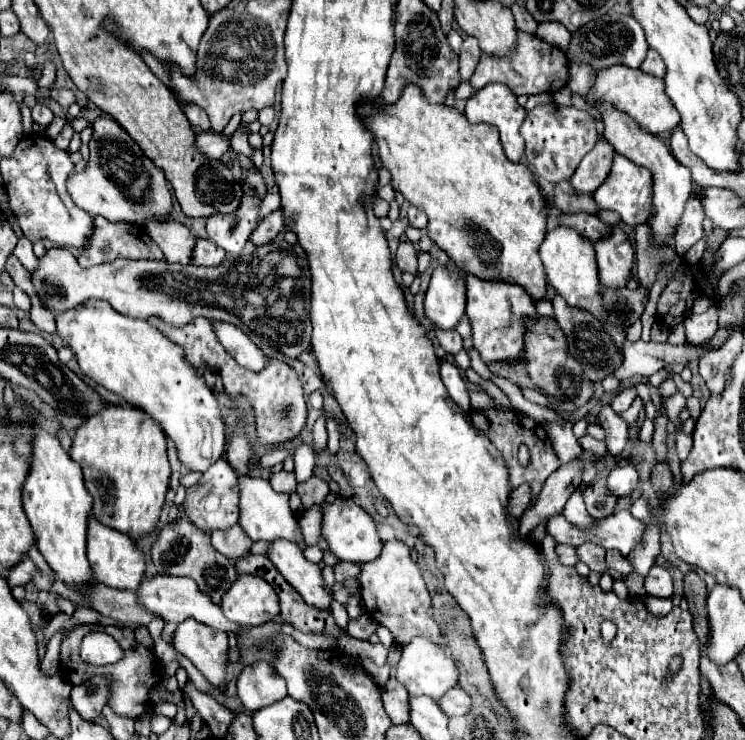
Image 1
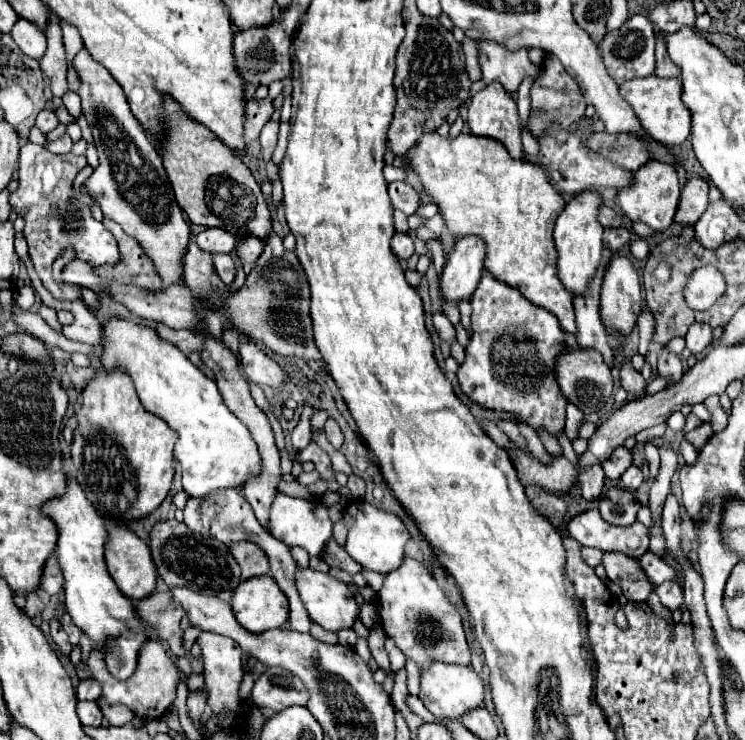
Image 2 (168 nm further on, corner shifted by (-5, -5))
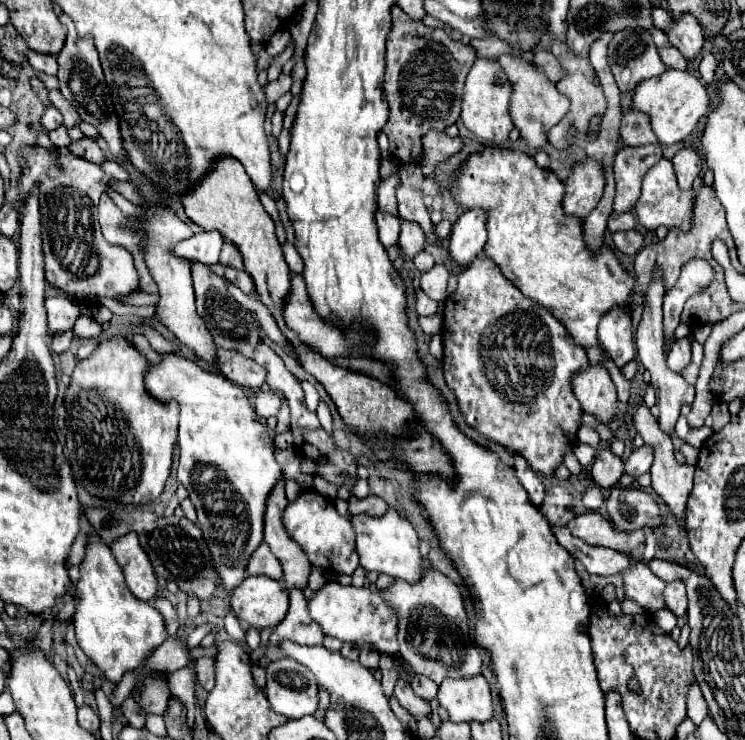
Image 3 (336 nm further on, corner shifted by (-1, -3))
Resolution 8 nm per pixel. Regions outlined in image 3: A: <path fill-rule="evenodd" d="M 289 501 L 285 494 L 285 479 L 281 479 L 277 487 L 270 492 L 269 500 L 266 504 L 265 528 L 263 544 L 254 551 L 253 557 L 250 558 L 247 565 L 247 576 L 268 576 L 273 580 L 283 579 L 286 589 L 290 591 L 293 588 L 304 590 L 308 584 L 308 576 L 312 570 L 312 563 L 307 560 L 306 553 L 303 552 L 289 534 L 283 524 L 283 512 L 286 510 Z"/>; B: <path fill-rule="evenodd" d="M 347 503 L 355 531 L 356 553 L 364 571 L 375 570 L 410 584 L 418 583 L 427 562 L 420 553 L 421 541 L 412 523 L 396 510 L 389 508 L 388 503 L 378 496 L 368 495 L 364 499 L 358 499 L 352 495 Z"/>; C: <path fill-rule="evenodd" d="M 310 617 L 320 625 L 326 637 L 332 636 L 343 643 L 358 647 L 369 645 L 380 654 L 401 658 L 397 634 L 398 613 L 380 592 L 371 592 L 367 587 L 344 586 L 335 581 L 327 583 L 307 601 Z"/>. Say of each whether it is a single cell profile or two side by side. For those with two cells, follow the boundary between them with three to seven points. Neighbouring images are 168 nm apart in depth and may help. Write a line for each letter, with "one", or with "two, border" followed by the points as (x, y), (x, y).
A: two, border (263, 542), (279, 561), (283, 578)
B: two, border (389, 509), (379, 516), (370, 516), (365, 513), (351, 516)
C: one

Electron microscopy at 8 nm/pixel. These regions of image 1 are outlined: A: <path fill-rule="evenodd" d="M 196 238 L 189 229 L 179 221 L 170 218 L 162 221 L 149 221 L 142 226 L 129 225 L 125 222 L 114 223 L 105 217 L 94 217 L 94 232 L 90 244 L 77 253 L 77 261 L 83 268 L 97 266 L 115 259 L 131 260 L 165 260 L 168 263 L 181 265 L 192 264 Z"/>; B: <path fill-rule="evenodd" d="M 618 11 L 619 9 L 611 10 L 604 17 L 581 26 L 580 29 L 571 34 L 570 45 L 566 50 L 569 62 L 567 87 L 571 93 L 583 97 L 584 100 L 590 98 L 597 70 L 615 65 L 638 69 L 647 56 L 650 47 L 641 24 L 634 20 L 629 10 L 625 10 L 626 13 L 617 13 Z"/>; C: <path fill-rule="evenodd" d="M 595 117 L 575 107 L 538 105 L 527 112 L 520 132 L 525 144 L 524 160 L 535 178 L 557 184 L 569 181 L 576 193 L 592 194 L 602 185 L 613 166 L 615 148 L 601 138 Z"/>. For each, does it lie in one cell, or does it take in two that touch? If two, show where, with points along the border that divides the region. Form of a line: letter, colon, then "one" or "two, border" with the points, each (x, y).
A: two, border (143, 226), (145, 232), (160, 249), (164, 259)
B: two, border (569, 63), (588, 63), (596, 70)
C: two, border (600, 136), (578, 163), (569, 181)

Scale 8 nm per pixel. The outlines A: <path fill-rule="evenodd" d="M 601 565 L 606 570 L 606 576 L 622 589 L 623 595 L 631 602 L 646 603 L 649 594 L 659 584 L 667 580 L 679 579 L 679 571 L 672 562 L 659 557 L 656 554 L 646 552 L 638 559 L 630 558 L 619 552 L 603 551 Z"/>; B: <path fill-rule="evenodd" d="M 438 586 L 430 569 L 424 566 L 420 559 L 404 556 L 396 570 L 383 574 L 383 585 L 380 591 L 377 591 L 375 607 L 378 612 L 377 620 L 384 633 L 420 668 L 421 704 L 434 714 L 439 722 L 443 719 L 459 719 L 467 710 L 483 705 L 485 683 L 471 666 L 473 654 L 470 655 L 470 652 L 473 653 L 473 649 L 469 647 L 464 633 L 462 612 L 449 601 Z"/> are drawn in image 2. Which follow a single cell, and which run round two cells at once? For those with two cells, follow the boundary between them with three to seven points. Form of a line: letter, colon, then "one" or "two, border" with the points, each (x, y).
A: two, border (637, 559), (637, 564), (654, 587)
B: two, border (470, 665), (432, 659), (420, 668)

